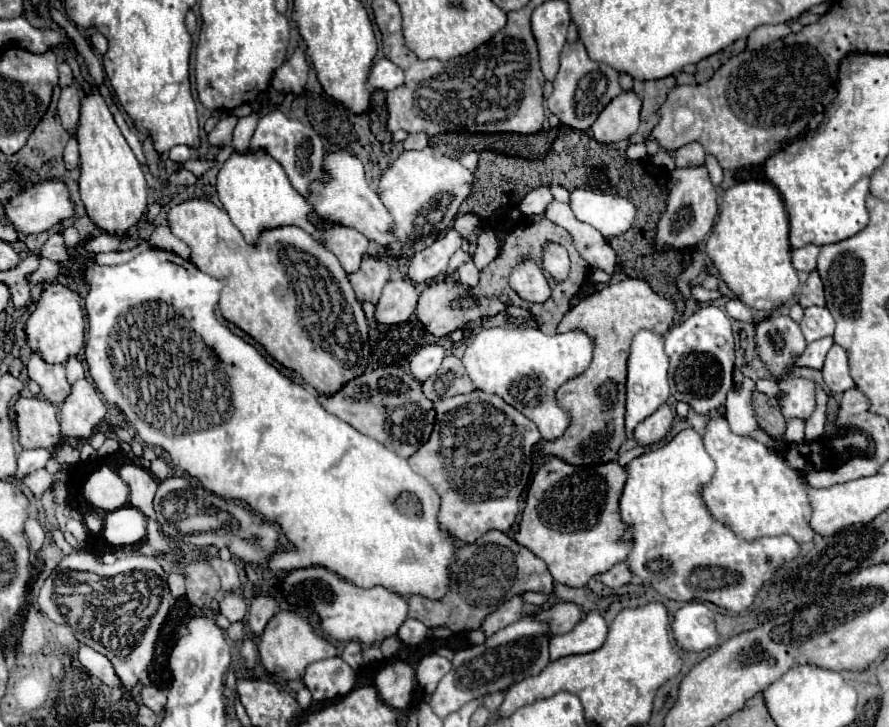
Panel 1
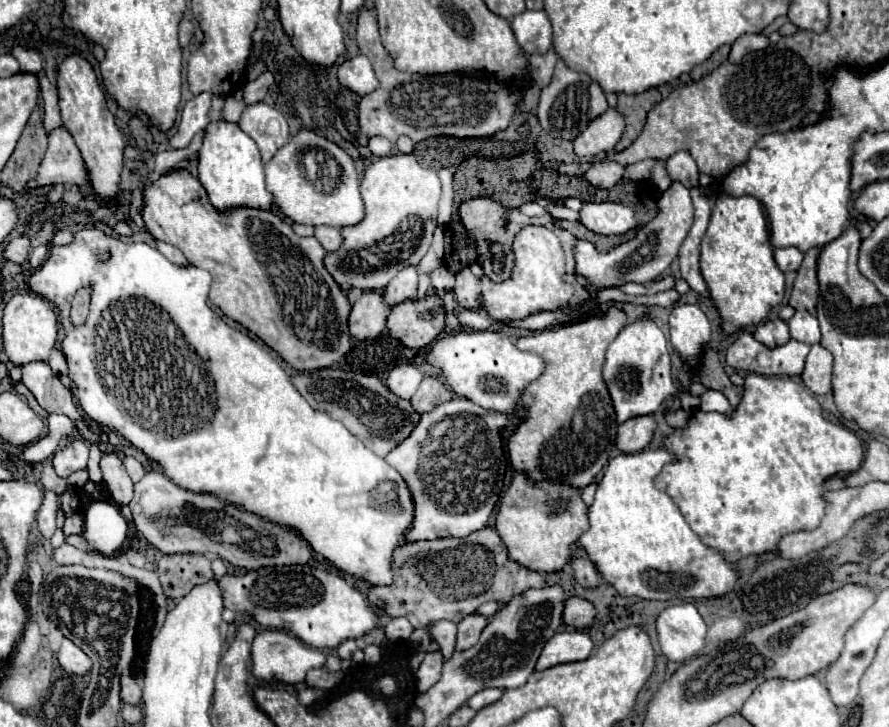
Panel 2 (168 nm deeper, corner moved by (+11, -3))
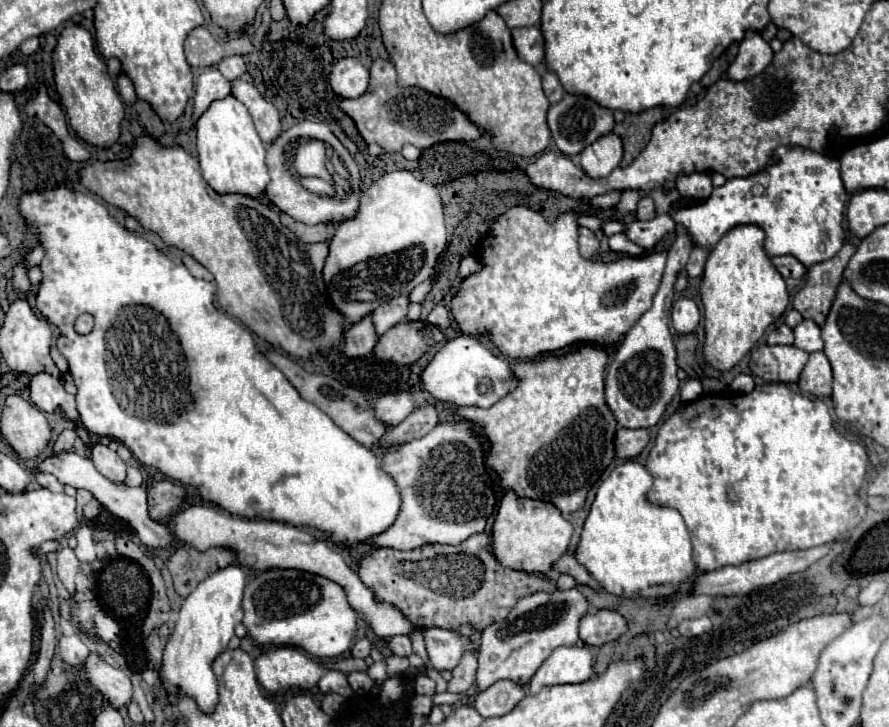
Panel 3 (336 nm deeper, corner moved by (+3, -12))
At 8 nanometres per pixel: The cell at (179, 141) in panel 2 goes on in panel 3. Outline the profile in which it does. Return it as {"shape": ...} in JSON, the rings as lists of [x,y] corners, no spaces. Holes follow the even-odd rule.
{"shape":[[[209,67],[209,71],[203,71],[197,77],[197,95],[195,95],[195,107],[193,107],[193,121],[199,119],[199,115],[209,107],[211,101],[223,99],[231,93],[231,83],[219,73],[217,67]]]}

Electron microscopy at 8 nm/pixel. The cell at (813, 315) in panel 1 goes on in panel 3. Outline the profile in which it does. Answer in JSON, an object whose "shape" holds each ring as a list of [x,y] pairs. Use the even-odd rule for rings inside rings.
{"shape":[[[803,319],[795,329],[795,347],[813,353],[813,351],[823,351],[823,339],[821,339],[821,329],[811,321],[811,319]]]}

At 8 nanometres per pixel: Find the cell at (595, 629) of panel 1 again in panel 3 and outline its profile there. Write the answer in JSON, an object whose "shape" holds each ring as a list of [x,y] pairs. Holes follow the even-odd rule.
{"shape":[[[559,647],[543,661],[539,671],[529,681],[531,695],[537,695],[547,685],[583,683],[593,677],[593,657],[587,647]]]}

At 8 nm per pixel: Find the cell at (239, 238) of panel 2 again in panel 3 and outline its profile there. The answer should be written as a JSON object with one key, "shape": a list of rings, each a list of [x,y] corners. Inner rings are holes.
{"shape":[[[139,135],[135,137],[131,155],[127,159],[87,165],[81,171],[81,183],[107,203],[117,205],[139,219],[145,229],[161,235],[167,245],[189,253],[203,267],[207,267],[217,283],[219,307],[237,317],[261,339],[301,359],[307,359],[317,349],[339,347],[343,337],[343,317],[327,303],[329,299],[321,277],[329,251],[327,243],[297,241],[295,233],[281,225],[279,213],[263,205],[259,199],[241,193],[221,195],[211,191],[201,177],[199,161],[181,145],[167,147],[151,135]]]}

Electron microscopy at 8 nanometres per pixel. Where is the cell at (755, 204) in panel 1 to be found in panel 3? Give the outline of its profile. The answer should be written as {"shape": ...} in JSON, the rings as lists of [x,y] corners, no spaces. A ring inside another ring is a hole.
{"shape":[[[739,225],[721,237],[709,253],[701,277],[701,301],[705,307],[705,363],[719,369],[733,369],[761,339],[765,329],[781,317],[789,303],[783,277],[763,251],[765,233],[755,225]]]}

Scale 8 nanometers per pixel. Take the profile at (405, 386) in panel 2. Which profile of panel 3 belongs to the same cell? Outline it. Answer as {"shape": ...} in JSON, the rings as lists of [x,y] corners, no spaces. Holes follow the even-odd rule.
{"shape":[[[389,393],[373,403],[373,411],[377,421],[381,421],[387,429],[393,429],[413,411],[413,401],[409,393]]]}

